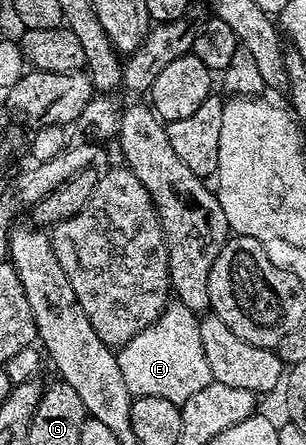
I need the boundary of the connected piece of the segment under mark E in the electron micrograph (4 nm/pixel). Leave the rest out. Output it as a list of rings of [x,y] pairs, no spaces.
[[[173,301],[138,336],[134,336],[124,346],[119,347],[116,354],[118,368],[122,368],[122,380],[126,380],[126,388],[137,398],[142,396],[162,396],[166,400],[183,404],[194,396],[194,392],[202,392],[212,382],[210,364],[206,364],[206,352],[202,350],[202,336],[197,311],[186,308],[181,302]]]

